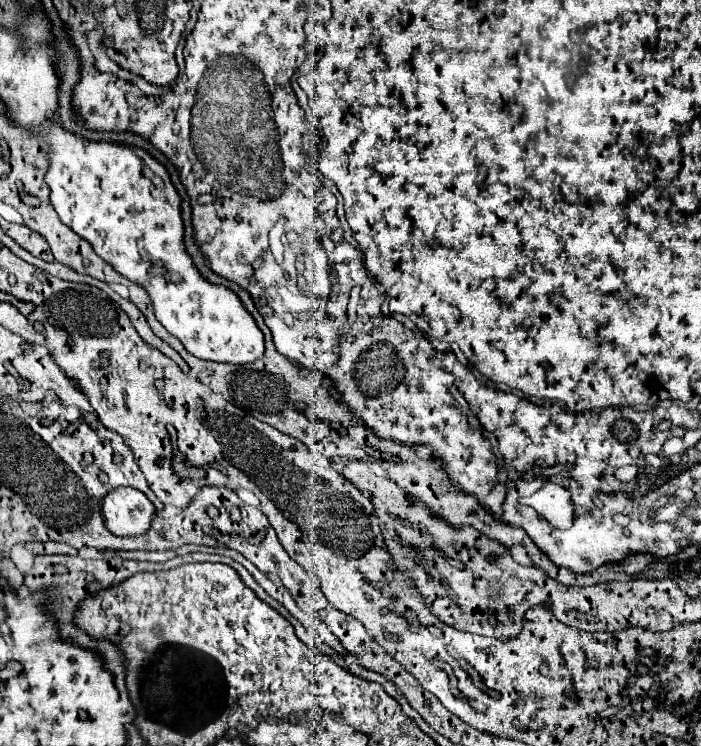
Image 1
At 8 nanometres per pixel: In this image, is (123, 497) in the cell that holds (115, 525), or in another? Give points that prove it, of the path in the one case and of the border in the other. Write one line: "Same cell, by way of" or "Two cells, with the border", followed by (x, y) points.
Same cell, by way of (118, 522)

